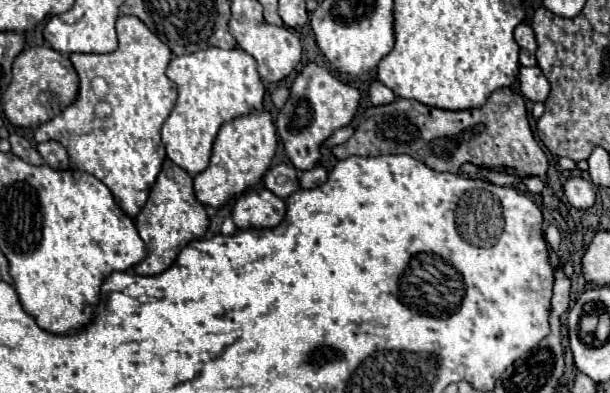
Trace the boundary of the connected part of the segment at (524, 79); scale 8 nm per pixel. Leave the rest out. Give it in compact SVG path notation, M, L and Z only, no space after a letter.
M520 67L520 91L532 103L544 103L550 93L550 85L538 67Z

